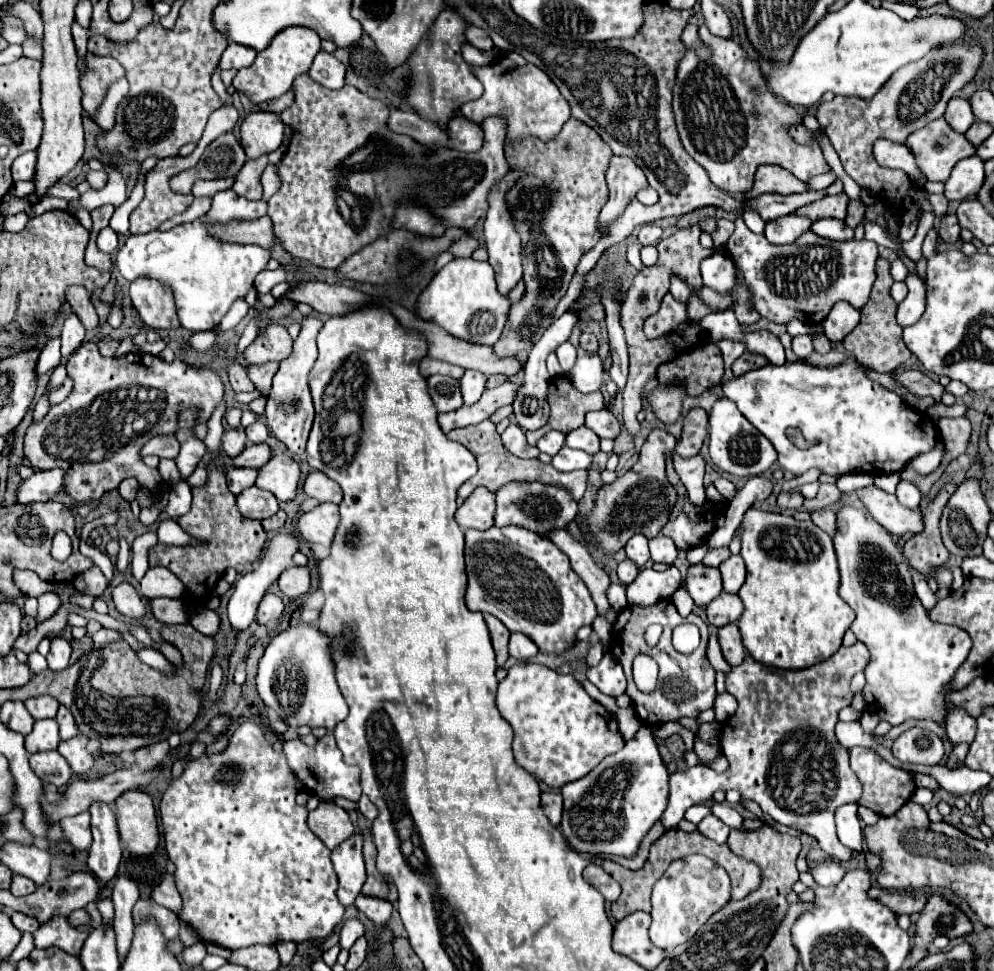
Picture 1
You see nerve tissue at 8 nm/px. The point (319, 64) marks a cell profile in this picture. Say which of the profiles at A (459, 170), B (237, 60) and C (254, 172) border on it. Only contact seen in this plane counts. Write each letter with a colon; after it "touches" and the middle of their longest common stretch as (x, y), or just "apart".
A: touches (323, 85)
B: apart
C: apart

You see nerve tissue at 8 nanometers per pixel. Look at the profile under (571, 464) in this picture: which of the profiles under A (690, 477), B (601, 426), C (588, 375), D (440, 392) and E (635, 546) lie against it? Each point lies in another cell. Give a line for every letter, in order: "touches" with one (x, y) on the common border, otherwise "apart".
A: apart
B: apart
C: apart
D: apart
E: apart

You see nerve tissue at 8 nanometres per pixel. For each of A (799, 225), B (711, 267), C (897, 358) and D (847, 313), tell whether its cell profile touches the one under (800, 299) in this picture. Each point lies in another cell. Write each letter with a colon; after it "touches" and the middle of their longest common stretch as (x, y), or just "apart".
A: touches (783, 244)
B: touches (731, 262)
C: touches (872, 284)
D: touches (839, 301)

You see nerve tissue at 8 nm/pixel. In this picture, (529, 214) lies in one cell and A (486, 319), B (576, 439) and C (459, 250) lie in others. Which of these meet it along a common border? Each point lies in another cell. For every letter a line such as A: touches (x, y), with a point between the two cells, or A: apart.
A: touches (504, 324)
B: apart
C: apart

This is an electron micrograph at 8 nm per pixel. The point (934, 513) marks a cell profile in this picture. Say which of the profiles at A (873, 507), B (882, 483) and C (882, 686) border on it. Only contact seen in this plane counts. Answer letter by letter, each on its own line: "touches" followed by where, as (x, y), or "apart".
A: touches (918, 532)
B: apart
C: touches (903, 555)

